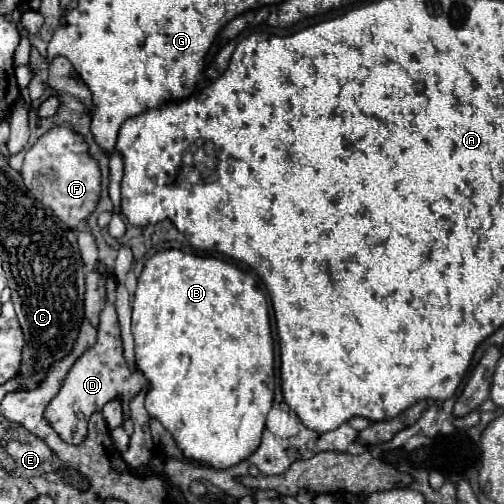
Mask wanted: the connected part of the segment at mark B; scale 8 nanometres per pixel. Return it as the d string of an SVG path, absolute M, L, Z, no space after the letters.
M162 250L150 256L144 264L144 270L138 278L138 286L134 292L134 304L132 304L132 334L136 342L136 366L150 382L150 390L146 394L146 410L152 418L160 420L160 424L174 436L178 448L188 456L198 460L200 464L226 470L230 466L236 466L240 460L248 458L256 446L260 444L260 436L266 424L266 414L272 408L274 398L274 342L270 334L270 318L268 318L268 304L264 294L260 292L256 280L240 270L236 264L226 262L222 258L212 256L198 256L188 254L182 250Z

